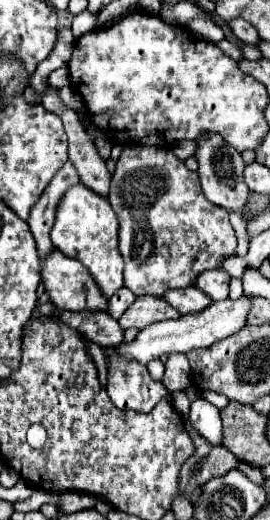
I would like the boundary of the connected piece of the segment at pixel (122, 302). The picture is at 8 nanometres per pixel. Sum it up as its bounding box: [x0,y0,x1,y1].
[109,288,135,320]

